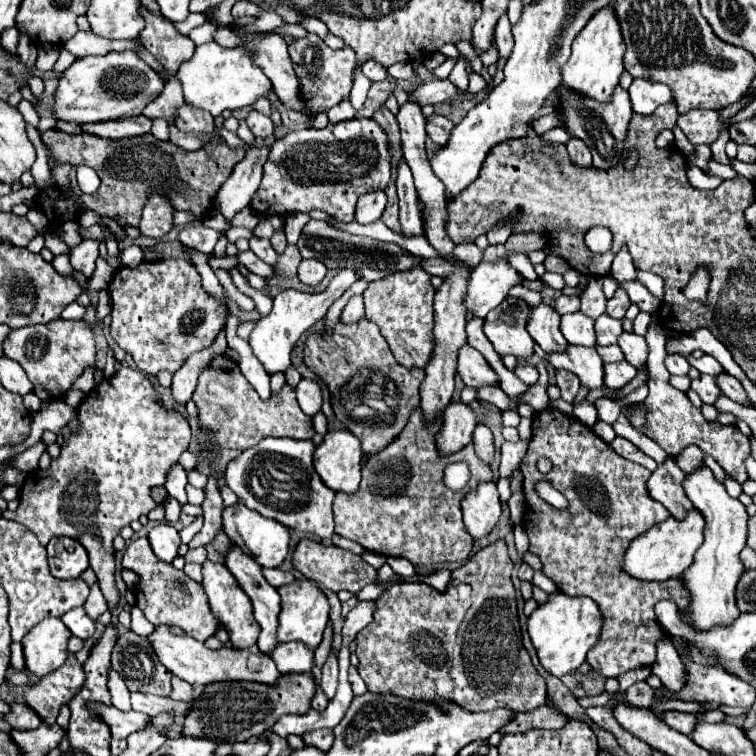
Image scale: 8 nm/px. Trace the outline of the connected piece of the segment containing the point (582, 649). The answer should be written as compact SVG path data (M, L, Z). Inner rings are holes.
M562 591L548 595L548 601L538 605L538 609L528 619L528 633L538 651L538 659L542 667L562 677L570 671L576 671L584 661L588 651L600 641L600 631L604 625L604 617L596 603L590 597L570 597Z

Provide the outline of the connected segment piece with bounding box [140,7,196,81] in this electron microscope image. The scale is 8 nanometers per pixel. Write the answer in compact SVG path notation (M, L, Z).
M144 7L142 17L146 19L146 27L140 33L140 41L164 67L162 79L168 81L178 73L180 65L194 55L196 45L188 37L180 35L166 17L152 15Z

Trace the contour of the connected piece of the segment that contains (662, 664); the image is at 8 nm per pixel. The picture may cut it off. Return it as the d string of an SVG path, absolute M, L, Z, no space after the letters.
M670 637L662 639L662 643L658 643L658 655L656 655L652 673L658 675L662 685L670 691L680 691L686 685L686 669L682 665Z

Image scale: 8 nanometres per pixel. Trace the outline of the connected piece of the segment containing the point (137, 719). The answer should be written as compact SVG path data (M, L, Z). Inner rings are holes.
M86 703L86 709L92 715L98 715L110 727L114 739L126 739L130 733L140 731L148 723L148 715L142 715L138 711L120 711L114 705Z

